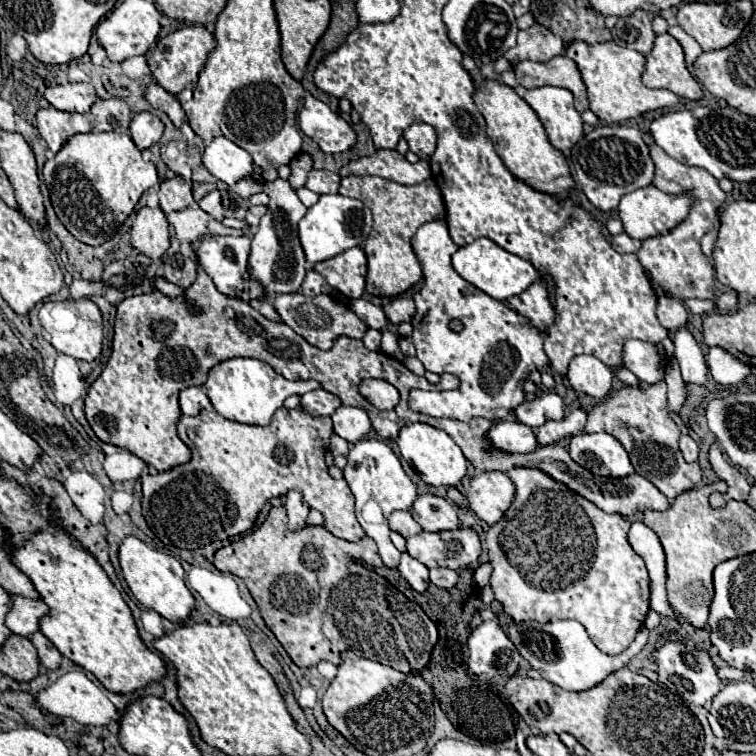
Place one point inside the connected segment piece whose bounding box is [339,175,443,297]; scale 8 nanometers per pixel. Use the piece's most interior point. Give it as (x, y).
(398, 210)

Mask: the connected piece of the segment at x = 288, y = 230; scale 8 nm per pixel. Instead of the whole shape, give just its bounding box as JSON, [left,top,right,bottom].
[245,179,307,297]

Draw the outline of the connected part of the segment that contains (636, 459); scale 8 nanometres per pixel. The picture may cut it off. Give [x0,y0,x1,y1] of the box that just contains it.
[585,381,701,499]

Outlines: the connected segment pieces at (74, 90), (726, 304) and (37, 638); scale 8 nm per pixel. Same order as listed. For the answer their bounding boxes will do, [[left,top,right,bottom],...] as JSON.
[[45,83,97,113],[717,291,739,311],[29,631,61,669]]

